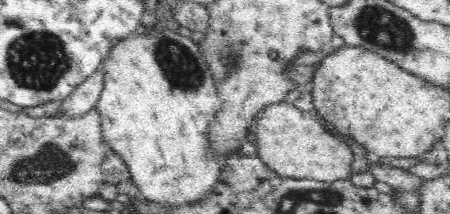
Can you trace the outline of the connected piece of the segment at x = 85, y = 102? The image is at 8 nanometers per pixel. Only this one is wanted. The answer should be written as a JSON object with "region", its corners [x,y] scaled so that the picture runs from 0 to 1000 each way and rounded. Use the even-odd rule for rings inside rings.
{"region":[[[229,308],[218,318],[136,491],[136,537],[173,547],[213,505],[231,411]]]}

